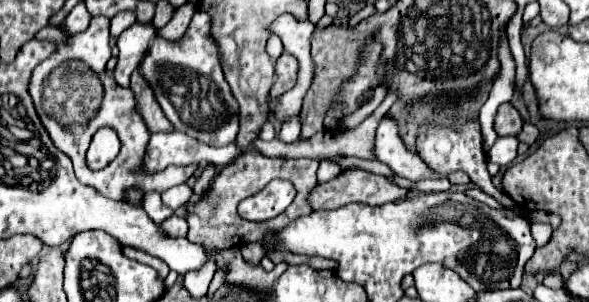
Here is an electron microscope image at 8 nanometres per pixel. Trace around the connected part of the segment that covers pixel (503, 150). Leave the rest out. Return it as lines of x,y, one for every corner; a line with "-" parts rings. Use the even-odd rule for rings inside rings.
505,136
497,138
495,144
489,148
489,162
495,162
499,166
509,166
517,156
517,136

